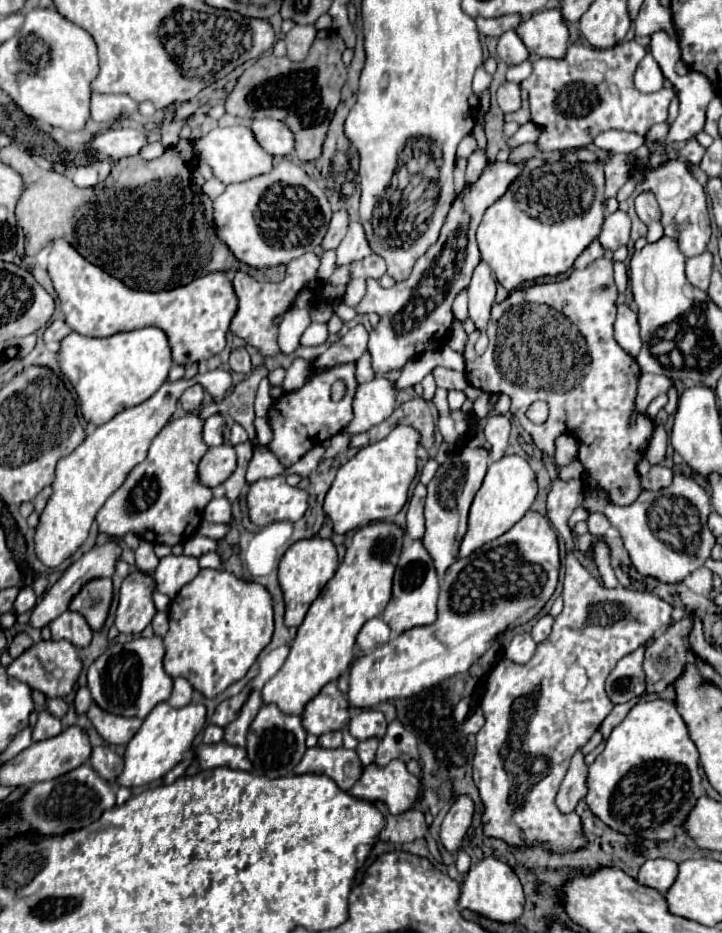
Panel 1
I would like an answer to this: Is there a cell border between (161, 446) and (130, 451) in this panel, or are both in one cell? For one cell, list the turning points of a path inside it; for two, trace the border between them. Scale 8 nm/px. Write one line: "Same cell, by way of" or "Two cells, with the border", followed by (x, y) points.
Two cells, with the border (107, 501), (107, 498), (117, 488), (120, 488), (121, 484), (129, 477), (131, 470), (137, 464), (145, 461), (153, 438), (176, 415)

